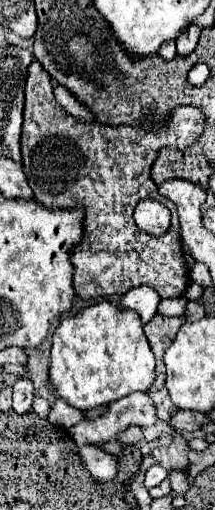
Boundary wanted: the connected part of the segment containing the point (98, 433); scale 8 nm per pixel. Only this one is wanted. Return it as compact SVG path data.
M130 393L128 397L122 397L114 403L110 403L110 409L106 415L92 419L92 421L82 421L70 429L72 439L78 445L84 443L110 443L118 441L118 435L126 431L132 425L138 427L152 427L156 425L158 413L154 401L148 397L148 393Z

